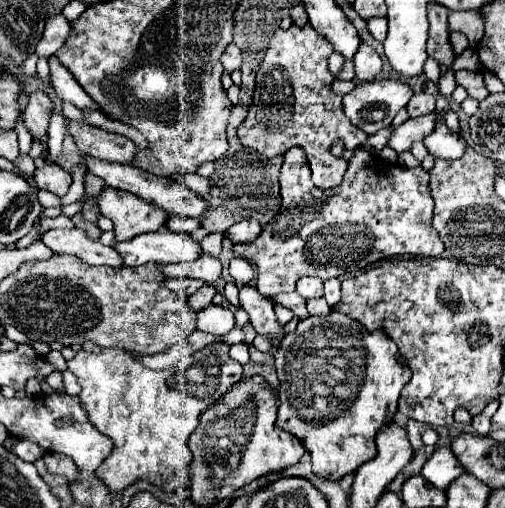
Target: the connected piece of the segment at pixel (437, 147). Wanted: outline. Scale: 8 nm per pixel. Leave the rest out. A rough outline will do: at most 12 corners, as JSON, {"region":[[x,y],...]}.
{"region":[[441,115],[423,139],[431,157],[455,161],[467,149],[463,131],[451,131]]}

